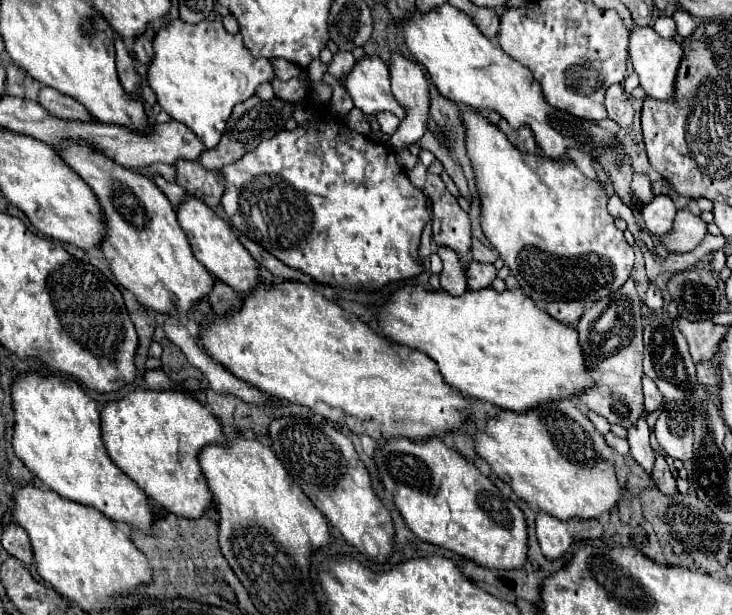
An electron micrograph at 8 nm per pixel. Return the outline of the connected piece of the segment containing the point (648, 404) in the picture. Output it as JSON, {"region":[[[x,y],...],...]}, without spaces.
{"region":[[[644,377],[642,381],[644,381],[644,399],[646,399],[644,407],[646,407],[646,413],[652,413],[652,411],[656,411],[662,405],[664,397],[660,395],[660,391],[658,391],[656,383],[652,383],[652,379]]]}

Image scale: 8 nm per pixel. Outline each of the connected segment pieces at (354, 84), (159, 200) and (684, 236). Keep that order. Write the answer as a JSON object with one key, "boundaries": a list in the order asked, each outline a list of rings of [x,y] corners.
{"boundaries":[[[[362,57],[344,79],[344,89],[364,115],[390,111],[402,119],[406,113],[390,91],[388,67],[380,57]]],[[[64,143],[60,155],[100,199],[108,223],[108,233],[100,249],[110,261],[118,283],[132,291],[144,309],[180,317],[200,301],[208,301],[214,277],[194,257],[172,203],[150,177],[120,167],[82,143]]],[[[688,205],[680,207],[676,211],[676,219],[674,219],[674,227],[666,237],[660,237],[660,245],[668,251],[668,253],[688,253],[692,251],[708,233],[708,225],[700,219],[700,215],[694,215],[692,209]]]]}

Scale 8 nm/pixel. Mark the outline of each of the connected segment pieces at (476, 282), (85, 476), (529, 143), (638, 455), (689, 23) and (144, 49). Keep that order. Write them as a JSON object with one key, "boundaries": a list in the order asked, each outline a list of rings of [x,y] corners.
{"boundaries":[[[[472,261],[466,269],[466,279],[468,279],[468,287],[470,289],[486,289],[492,285],[492,281],[496,279],[498,269],[494,265],[484,265],[478,261]]],[[[28,371],[16,379],[12,387],[12,401],[14,401],[14,415],[16,415],[16,427],[14,427],[14,439],[12,439],[14,451],[44,487],[56,491],[64,499],[94,507],[96,511],[104,513],[112,521],[126,523],[130,529],[138,529],[152,535],[152,525],[156,519],[152,503],[144,495],[144,491],[128,475],[124,475],[116,467],[116,463],[108,457],[106,447],[102,443],[98,403],[90,395],[86,395],[84,389],[74,379],[64,375],[44,377],[42,373]]],[[[504,119],[498,123],[498,129],[508,137],[508,141],[514,143],[514,147],[518,147],[522,153],[536,153],[538,145],[534,141],[534,135],[528,127],[520,127],[520,129],[512,129]]],[[[642,417],[634,427],[628,429],[628,443],[630,443],[630,453],[634,457],[634,461],[650,475],[652,467],[654,467],[654,451],[650,447],[650,431],[646,425],[646,419]]],[[[678,9],[674,13],[674,21],[676,21],[676,27],[678,27],[678,35],[682,35],[682,37],[690,37],[692,29],[696,29],[696,19],[682,9]]],[[[148,27],[148,31],[146,31],[144,35],[140,35],[140,37],[134,41],[132,51],[134,51],[138,63],[142,63],[142,65],[150,65],[152,59],[154,59],[154,49],[152,49],[154,35],[156,35],[154,27]]]]}

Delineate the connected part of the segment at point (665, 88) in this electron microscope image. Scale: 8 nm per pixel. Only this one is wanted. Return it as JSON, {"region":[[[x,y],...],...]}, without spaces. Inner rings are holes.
{"region":[[[634,27],[632,33],[630,33],[628,53],[630,53],[630,59],[632,59],[634,71],[640,75],[640,85],[644,87],[646,95],[652,97],[652,99],[660,99],[660,101],[674,99],[676,71],[678,71],[680,59],[684,55],[680,43],[660,37],[652,27]]]}

